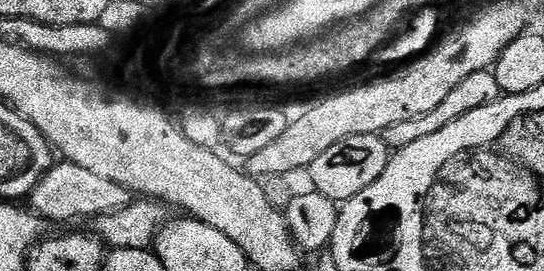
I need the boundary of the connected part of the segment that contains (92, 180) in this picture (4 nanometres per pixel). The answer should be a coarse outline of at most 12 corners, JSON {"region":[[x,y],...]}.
{"region":[[66,160],[30,192],[40,218],[94,220],[131,191]]}

